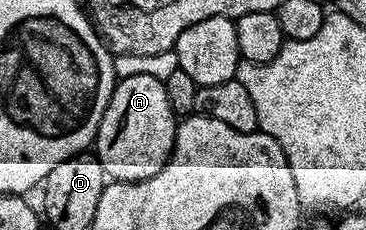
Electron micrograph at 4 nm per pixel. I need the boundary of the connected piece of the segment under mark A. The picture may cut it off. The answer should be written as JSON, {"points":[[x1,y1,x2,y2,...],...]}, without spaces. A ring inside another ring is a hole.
{"points":[[133,73,130,77,123,78,122,81,120,78,113,86,113,94,107,103,107,111,99,123,95,142,95,156,104,167,106,178,114,181,151,179,151,175,155,175,169,161,178,124,178,118,167,99,164,80,160,76,152,77,149,73]]}

